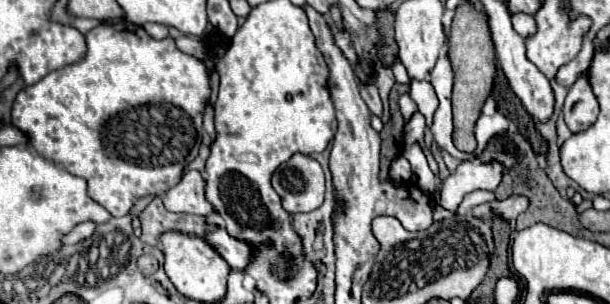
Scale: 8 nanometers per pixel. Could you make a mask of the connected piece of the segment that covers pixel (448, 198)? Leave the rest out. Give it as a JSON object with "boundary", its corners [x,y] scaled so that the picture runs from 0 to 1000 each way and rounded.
{"boundary":[[[782,520],[756,533],[743,572],[723,612],[723,678],[749,691],[756,658],[775,625],[811,625],[821,599],[821,539],[789,539]]]}

